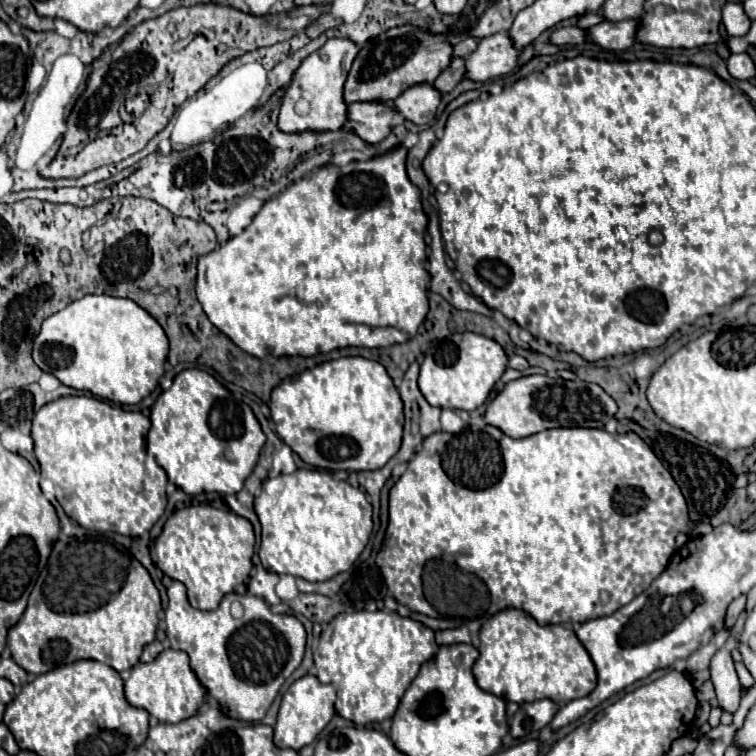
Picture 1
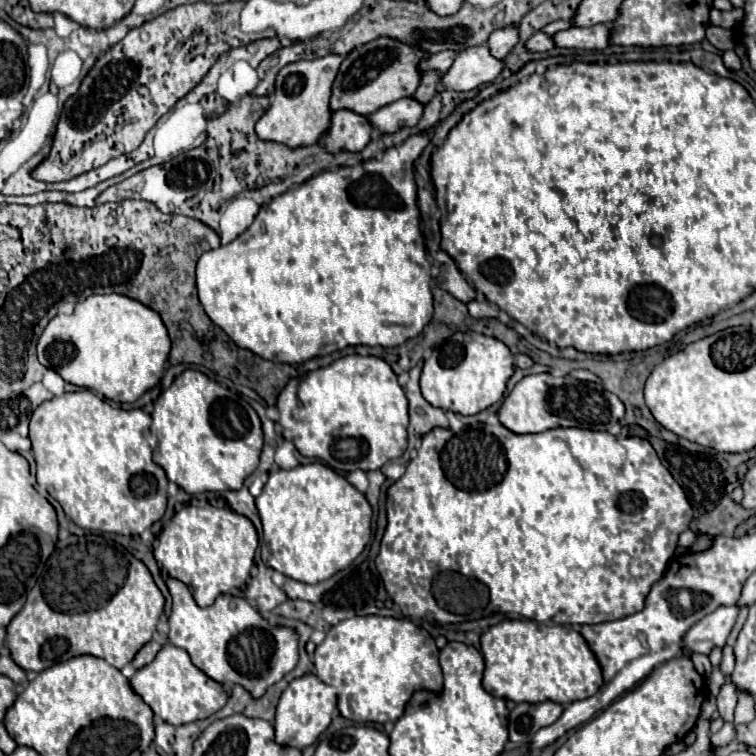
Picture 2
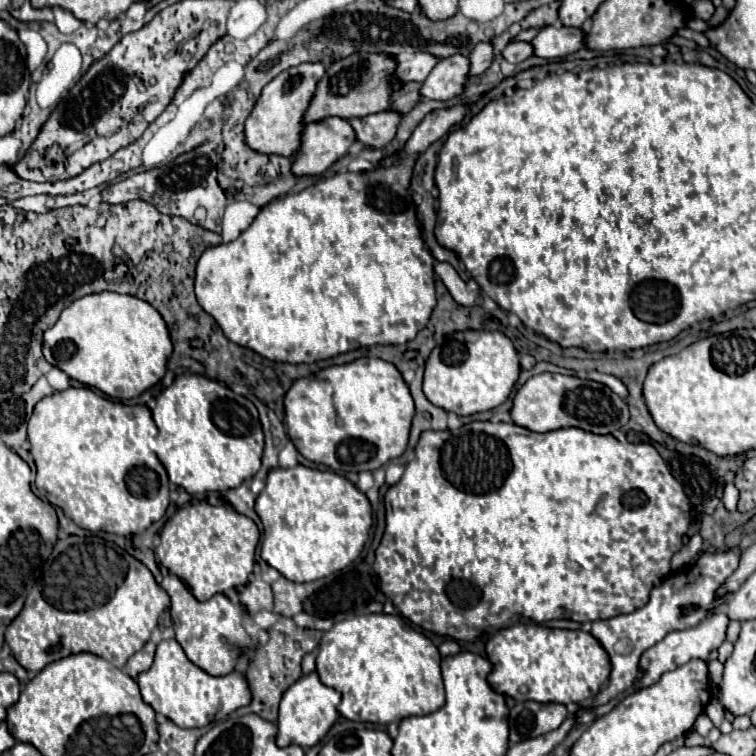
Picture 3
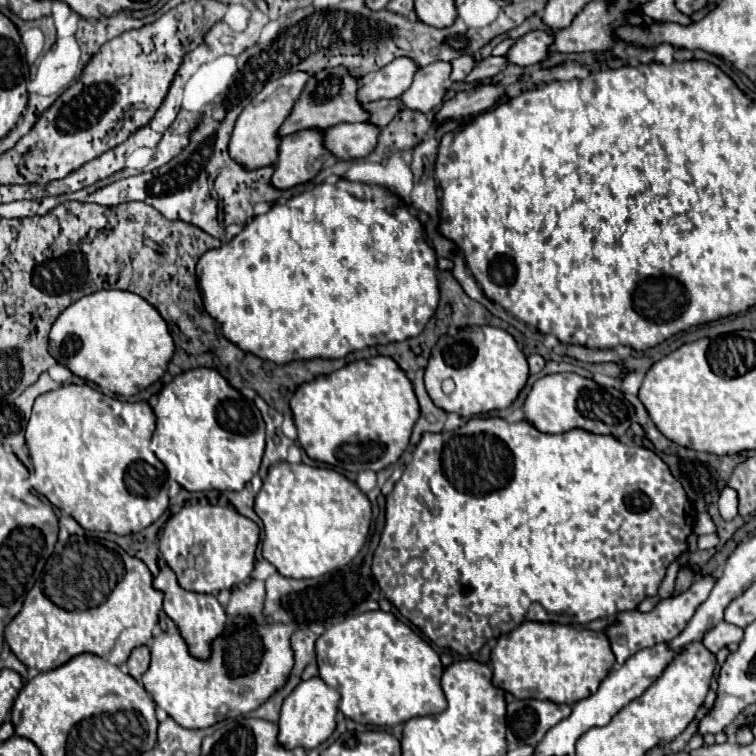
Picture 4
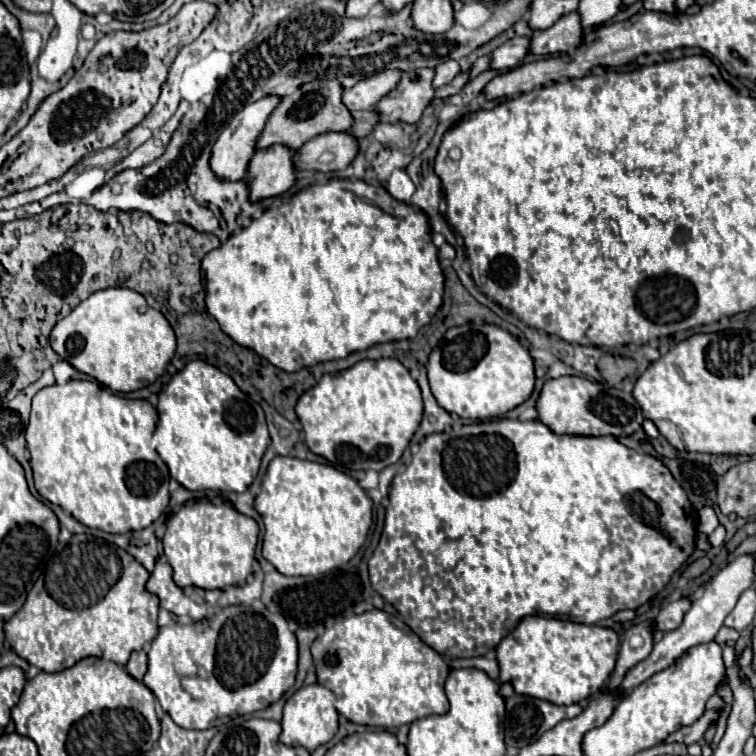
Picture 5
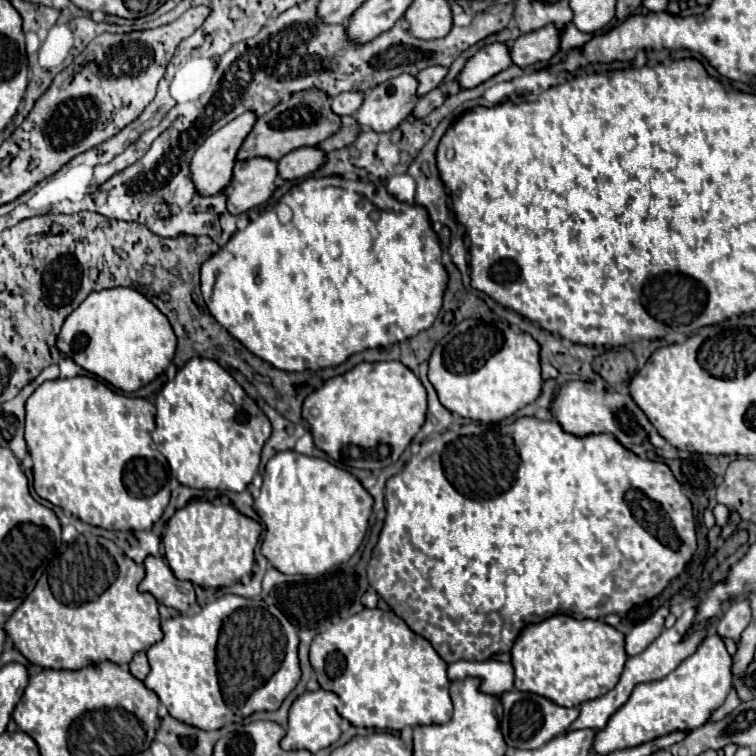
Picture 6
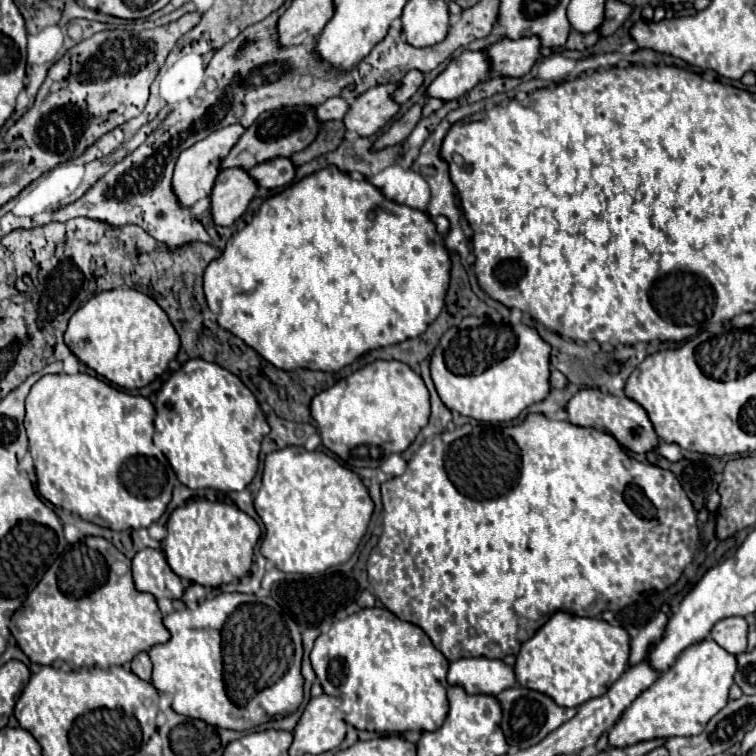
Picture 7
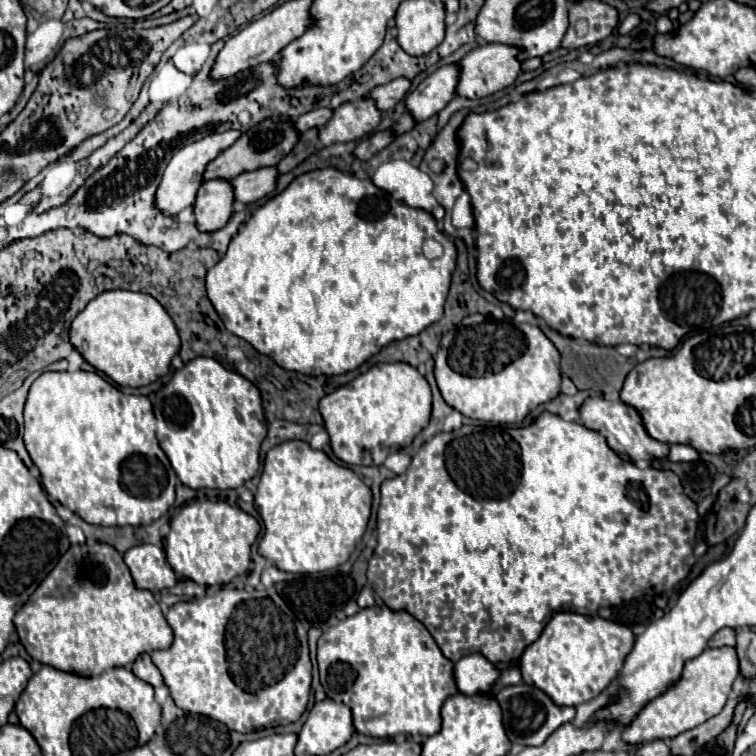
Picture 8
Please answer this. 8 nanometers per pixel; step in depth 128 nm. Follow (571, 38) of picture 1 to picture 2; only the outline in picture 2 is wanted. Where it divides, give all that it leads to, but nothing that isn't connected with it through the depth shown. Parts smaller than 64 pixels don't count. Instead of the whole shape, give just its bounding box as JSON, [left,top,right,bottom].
[526,32,552,52]

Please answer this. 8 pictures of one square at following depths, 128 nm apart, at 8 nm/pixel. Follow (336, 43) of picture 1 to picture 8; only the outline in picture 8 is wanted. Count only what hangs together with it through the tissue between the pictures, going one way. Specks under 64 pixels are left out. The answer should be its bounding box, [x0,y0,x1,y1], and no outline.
[154,130,242,216]

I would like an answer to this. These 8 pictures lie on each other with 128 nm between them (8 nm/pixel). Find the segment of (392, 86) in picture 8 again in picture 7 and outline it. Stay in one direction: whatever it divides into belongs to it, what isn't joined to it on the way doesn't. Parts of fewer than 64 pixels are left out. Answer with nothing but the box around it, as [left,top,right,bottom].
[392,70,422,104]

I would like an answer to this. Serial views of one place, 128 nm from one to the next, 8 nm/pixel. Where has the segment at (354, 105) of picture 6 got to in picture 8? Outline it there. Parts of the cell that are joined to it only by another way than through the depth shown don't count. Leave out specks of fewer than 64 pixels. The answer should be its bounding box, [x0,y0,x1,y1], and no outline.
[294,108,332,132]

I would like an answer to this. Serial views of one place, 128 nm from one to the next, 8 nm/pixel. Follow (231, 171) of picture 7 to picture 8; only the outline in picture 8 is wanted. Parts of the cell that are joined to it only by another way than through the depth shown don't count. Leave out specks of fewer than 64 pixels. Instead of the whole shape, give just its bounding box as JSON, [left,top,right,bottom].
[194,180,232,232]

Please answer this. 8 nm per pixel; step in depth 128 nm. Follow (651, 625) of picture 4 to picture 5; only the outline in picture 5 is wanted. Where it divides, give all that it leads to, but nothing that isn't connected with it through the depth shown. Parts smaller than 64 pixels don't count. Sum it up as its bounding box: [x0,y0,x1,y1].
[656,598,690,632]

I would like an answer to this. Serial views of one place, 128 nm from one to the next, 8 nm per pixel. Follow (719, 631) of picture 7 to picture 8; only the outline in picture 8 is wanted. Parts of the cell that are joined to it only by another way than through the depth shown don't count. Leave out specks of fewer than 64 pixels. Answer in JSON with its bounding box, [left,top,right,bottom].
[708,628,736,648]

